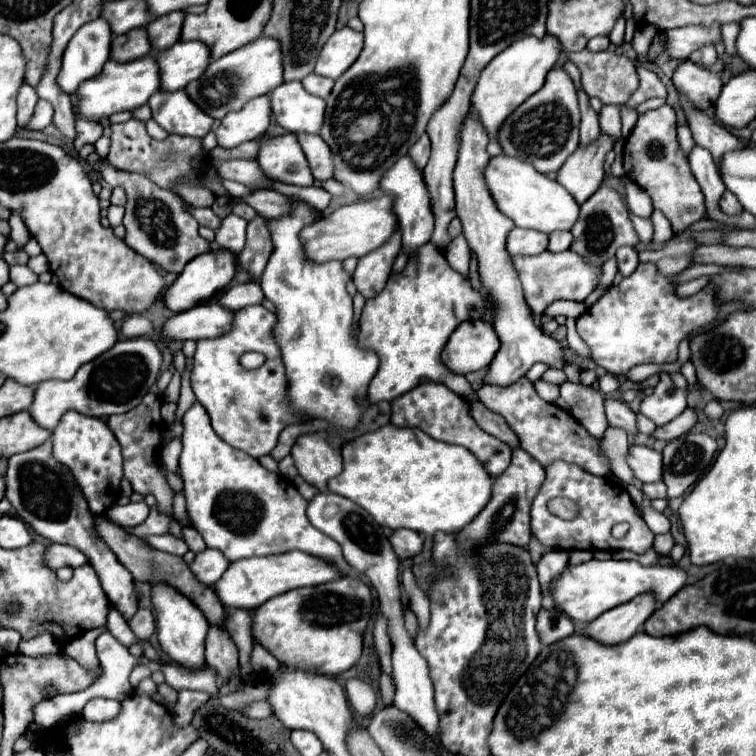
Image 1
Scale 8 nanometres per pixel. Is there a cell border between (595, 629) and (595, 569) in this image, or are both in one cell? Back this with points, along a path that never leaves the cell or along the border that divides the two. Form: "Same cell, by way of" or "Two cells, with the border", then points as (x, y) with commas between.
Two cells, with the border (588, 624), (597, 620), (598, 616), (601, 616), (604, 612), (629, 602), (638, 594), (650, 592)

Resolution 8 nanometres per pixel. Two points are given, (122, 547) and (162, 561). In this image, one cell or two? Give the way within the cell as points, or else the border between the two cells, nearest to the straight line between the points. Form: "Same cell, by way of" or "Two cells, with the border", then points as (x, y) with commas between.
Same cell, by way of (142, 555)

